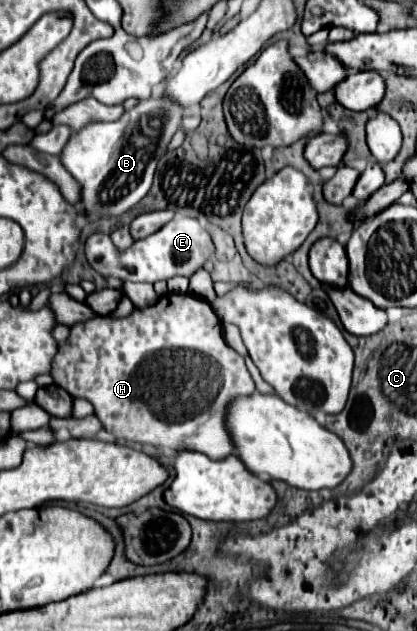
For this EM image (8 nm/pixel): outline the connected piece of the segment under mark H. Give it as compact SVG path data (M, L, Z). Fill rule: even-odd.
M165 293L157 299L155 307L133 311L125 319L97 315L95 319L87 319L87 323L75 323L69 329L69 337L57 343L57 347L59 351L49 371L55 385L71 397L91 401L95 417L115 437L139 445L199 451L211 459L225 459L233 453L235 447L223 423L227 403L231 397L251 395L255 383L245 367L245 359L225 343L219 317L205 299L193 293Z

